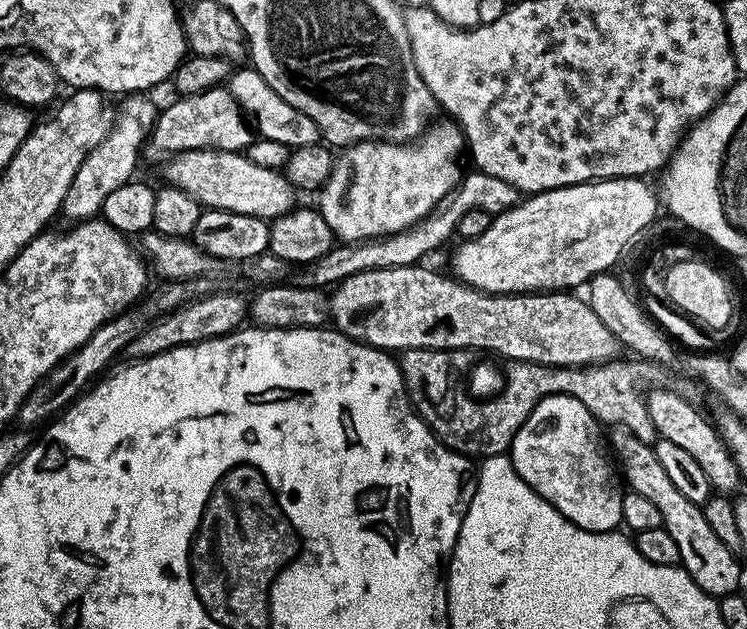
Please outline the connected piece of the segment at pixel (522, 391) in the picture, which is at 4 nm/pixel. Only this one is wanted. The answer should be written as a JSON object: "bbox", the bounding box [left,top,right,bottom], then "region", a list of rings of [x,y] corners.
{"bbox":[398,348,682,458],"region":[[[406,348],[398,356],[404,389],[408,391],[409,401],[416,409],[416,413],[427,422],[435,436],[447,448],[461,452],[463,456],[469,458],[505,455],[511,449],[512,439],[518,434],[518,430],[524,425],[534,406],[538,406],[538,402],[542,402],[547,396],[578,398],[578,402],[582,402],[582,406],[586,406],[586,410],[590,410],[590,414],[601,425],[625,428],[630,430],[630,434],[634,434],[634,438],[638,438],[638,442],[655,445],[658,437],[654,430],[654,422],[650,422],[644,384],[648,384],[647,386],[657,384],[672,392],[680,392],[682,388],[679,378],[667,376],[664,373],[667,371],[663,367],[649,366],[644,362],[627,364],[623,358],[608,360],[605,364],[589,364],[586,368],[551,368],[548,364],[531,364],[514,360],[507,365],[508,369],[503,369],[504,389],[501,390],[500,396],[494,397],[493,400],[475,400],[464,385],[464,376],[466,380],[474,364],[472,356],[471,351],[463,348]]]}

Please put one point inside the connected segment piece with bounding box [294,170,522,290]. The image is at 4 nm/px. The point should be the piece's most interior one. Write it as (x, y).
(479, 191)

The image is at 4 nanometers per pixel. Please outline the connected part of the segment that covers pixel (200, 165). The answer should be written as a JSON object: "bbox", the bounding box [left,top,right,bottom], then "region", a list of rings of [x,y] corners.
{"bbox":[164,148,297,222],"region":[[[209,148],[186,150],[176,153],[164,166],[164,176],[168,179],[165,181],[173,188],[186,190],[186,194],[190,194],[190,198],[197,200],[205,209],[217,208],[271,222],[277,216],[291,212],[297,203],[297,189],[293,188],[283,171],[254,166],[244,152],[219,152]]]}

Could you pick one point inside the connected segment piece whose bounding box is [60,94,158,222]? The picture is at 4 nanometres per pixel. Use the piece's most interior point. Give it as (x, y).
(112, 163)

